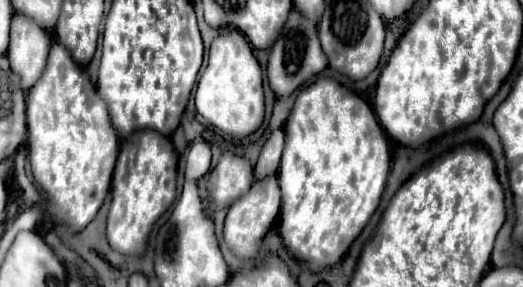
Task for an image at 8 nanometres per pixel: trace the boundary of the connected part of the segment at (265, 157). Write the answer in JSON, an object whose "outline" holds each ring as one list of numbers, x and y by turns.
{"outline":[[273,129,269,139,265,141,261,155,257,159,255,165,255,179,263,179,267,175,275,175,279,161,281,161,281,153,283,153,283,129]]}

